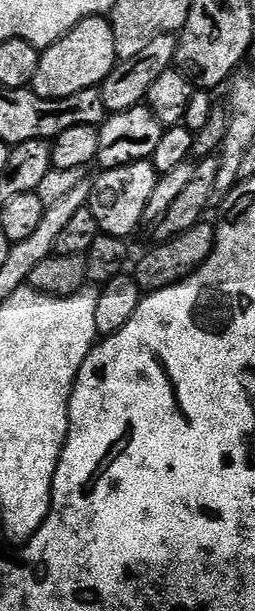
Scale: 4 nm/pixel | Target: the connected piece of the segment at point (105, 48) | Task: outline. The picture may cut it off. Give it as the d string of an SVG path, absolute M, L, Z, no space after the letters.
M92 16L79 22L66 36L41 52L39 70L35 70L31 87L39 98L71 98L71 94L79 94L79 90L100 86L118 63L112 23L105 16Z

